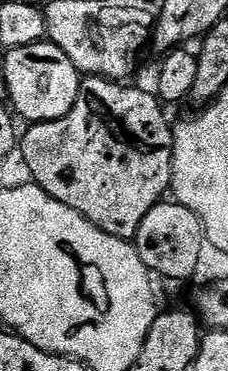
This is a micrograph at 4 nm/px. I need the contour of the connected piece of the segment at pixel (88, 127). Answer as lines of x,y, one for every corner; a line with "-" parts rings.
92,76
82,77
81,90
77,94
75,104
71,108
71,112
67,112
67,116
63,116
54,122
39,122
28,127
29,131
22,133
19,138
19,155
25,161
25,166
29,169
29,174
36,185
43,188
43,192
47,192
55,200
59,200
59,204
67,204
67,208
71,208
75,212
79,212
79,216
83,216
91,224
95,224
103,232
107,232
111,236
115,236
118,240
136,239
139,232
139,224
143,224
143,216
147,216
147,212
151,212
151,208
155,208
158,202
166,197
165,193
170,193
173,184
173,136
174,127
169,127
169,118
165,115
166,107
163,105
156,93
140,90
137,86
125,86
124,81
114,80
112,78
95,78

